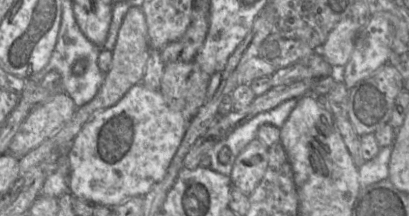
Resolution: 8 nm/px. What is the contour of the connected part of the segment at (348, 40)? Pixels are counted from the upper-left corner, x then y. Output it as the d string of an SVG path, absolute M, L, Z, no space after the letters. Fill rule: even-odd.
M347 16L328 33L319 52L332 67L344 67L347 64L360 29L358 24Z

